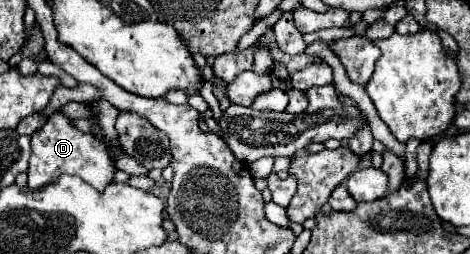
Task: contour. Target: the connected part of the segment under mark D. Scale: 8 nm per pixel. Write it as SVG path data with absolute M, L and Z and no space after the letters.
M61 112L51 114L47 124L31 136L31 160L27 170L29 174L27 186L31 190L39 190L51 184L55 178L59 178L59 174L75 174L89 182L95 190L105 190L105 186L113 182L115 170L117 168L109 154L107 144L95 134L85 134L79 128L75 128L73 122Z

